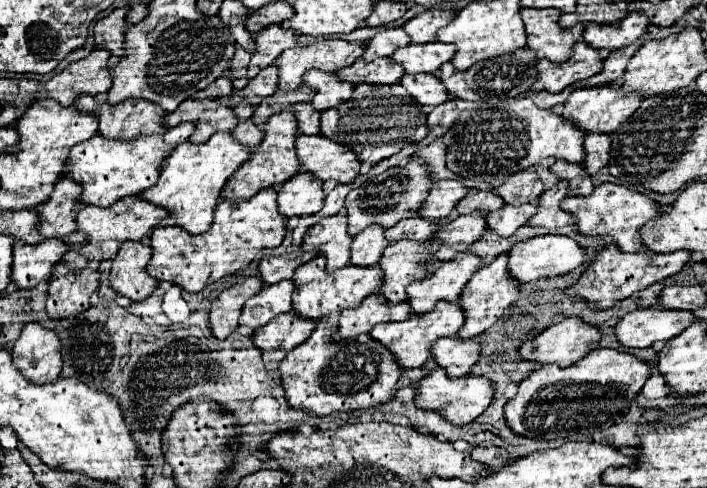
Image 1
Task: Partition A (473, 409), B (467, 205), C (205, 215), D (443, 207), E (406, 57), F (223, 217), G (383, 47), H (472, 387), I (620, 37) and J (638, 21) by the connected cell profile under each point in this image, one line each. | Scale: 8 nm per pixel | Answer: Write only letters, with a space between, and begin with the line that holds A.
A H
B
C
D
E
F
G
I J

